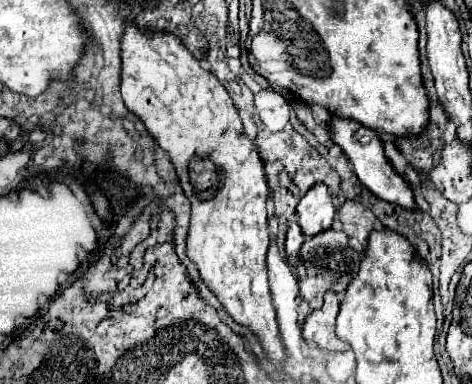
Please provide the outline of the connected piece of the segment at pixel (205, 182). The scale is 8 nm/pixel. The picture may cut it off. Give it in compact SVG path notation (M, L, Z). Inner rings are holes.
M127 23L121 39L121 61L123 101L145 123L155 143L171 157L179 185L191 201L189 259L197 263L201 279L219 297L227 313L259 337L263 349L279 367L283 345L265 265L269 247L269 185L263 161L243 131L239 111L217 77L203 69L201 61L173 35L147 33ZM197 159L209 159L211 169L197 167L195 177L191 177L191 165Z

